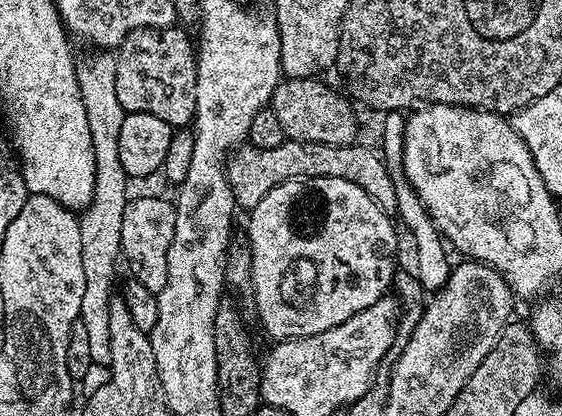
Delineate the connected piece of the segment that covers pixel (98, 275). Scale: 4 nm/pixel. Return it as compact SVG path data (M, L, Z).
M96 51L88 66L79 70L82 101L86 103L86 120L90 123L90 139L94 147L96 182L94 195L88 208L79 214L82 235L82 272L86 274L86 291L82 291L82 307L79 321L86 327L90 342L90 359L93 366L111 366L110 355L110 303L114 300L112 279L116 275L116 260L121 260L122 215L130 200L128 172L118 159L118 134L125 119L122 103L118 103L118 91L114 87L116 59L111 52Z

